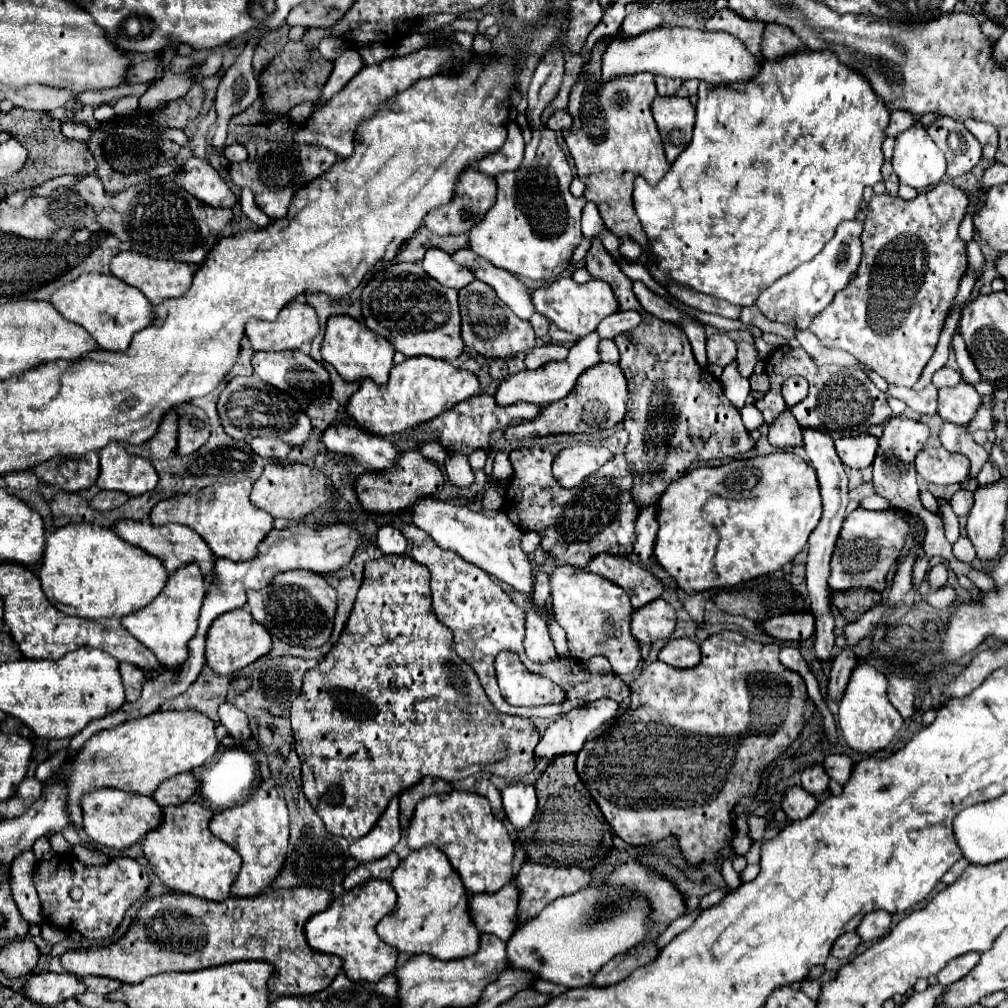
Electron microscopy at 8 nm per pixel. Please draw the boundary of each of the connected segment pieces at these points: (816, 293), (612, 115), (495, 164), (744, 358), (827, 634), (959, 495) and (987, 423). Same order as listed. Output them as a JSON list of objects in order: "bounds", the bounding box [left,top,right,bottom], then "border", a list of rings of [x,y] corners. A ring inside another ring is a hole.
[{"bounds":[756,220,864,328],"border":[[[858,220],[842,222],[836,230],[836,236],[824,246],[824,250],[812,262],[802,264],[788,276],[782,276],[780,280],[776,280],[776,284],[772,284],[768,290],[760,294],[760,298],[756,300],[756,306],[770,320],[784,322],[794,328],[808,328],[812,318],[832,302],[834,294],[848,284],[850,274],[858,268],[862,258],[862,244],[860,244],[862,228],[864,224]]]},{"bounds":[564,42,670,248],"border":[[[600,42],[592,50],[590,62],[584,66],[580,80],[570,92],[568,112],[572,114],[574,124],[564,134],[564,140],[574,158],[578,178],[586,184],[584,196],[598,206],[608,230],[618,238],[632,238],[642,248],[648,248],[648,238],[632,206],[632,180],[642,176],[646,182],[658,184],[660,178],[664,178],[664,174],[670,170],[656,122],[650,112],[652,100],[656,98],[654,76],[624,76],[596,88],[596,82],[588,78],[588,74],[594,72],[588,68],[596,68],[604,48],[606,42]]]},{"bounds":[476,122,524,176],"border":[[[508,122],[508,138],[506,144],[480,160],[480,164],[476,164],[476,170],[484,172],[486,176],[498,176],[502,172],[512,172],[520,166],[524,156],[524,138],[522,138],[522,130],[518,128],[516,122]]]},{"bounds":[738,342,760,378],"border":[[[740,342],[738,344],[738,370],[744,378],[750,378],[752,376],[752,370],[756,366],[756,362],[760,362],[760,354],[756,350],[754,344],[748,344],[748,342]]]},{"bounds":[804,428,848,662],"border":[[[806,428],[804,430],[804,450],[816,470],[818,476],[818,486],[822,494],[822,518],[820,524],[814,528],[810,540],[808,540],[808,564],[806,564],[806,582],[808,582],[808,594],[810,594],[810,608],[816,616],[816,640],[814,640],[814,652],[818,662],[830,662],[832,652],[836,646],[836,636],[834,636],[834,616],[830,610],[830,590],[828,590],[828,576],[830,576],[830,554],[834,550],[834,542],[840,534],[842,522],[846,518],[846,508],[848,508],[848,476],[844,470],[842,460],[836,456],[834,450],[834,440],[826,436],[824,432]]]},{"bounds":[950,490,974,517],"border":[[[958,490],[950,499],[950,504],[953,512],[958,516],[962,517],[970,512],[972,504],[974,504],[974,492],[972,490]]]},{"bounds":[964,396,994,434],"border":[[[982,396],[980,410],[976,410],[976,416],[964,426],[964,430],[970,434],[974,434],[976,430],[992,430],[994,426],[992,406],[994,406],[994,396]]]}]

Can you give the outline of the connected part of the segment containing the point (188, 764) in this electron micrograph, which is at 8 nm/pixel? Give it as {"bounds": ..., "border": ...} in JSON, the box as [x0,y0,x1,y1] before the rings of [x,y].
{"bounds":[44,710,218,830],"border":[[[158,710],[146,718],[136,718],[116,728],[96,732],[76,756],[60,766],[60,772],[44,784],[66,782],[66,812],[76,830],[82,828],[80,798],[100,788],[118,788],[138,796],[152,796],[156,786],[176,774],[190,772],[206,764],[218,748],[214,722],[196,710]]]}

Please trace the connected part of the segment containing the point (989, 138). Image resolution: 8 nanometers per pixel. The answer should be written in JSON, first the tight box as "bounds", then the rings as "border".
{"bounds":[964,120,998,160],"border":[[[966,120],[964,126],[978,138],[982,144],[982,156],[988,160],[994,160],[994,154],[998,150],[998,132],[992,124],[978,122],[978,120]]]}

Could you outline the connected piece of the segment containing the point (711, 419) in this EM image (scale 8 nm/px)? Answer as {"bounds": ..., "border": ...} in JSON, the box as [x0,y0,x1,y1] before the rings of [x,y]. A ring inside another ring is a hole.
{"bounds":[614,312,754,508],"border":[[[644,312],[644,322],[636,330],[630,330],[628,336],[622,334],[614,338],[630,392],[624,418],[630,440],[624,448],[624,456],[634,476],[632,498],[638,508],[648,508],[656,504],[668,482],[686,474],[690,464],[736,458],[738,454],[750,452],[754,440],[744,428],[740,412],[724,396],[720,380],[696,364],[684,332]],[[662,416],[670,420],[672,426],[664,442]]]}

